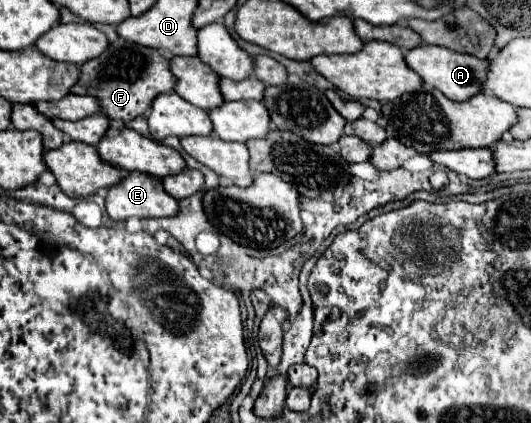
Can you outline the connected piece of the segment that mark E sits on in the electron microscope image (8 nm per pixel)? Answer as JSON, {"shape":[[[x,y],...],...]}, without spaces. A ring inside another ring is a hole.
{"shape":[[[129,172],[119,184],[111,186],[105,198],[107,214],[115,222],[135,218],[161,218],[177,214],[177,200],[167,196],[161,180],[149,174]]]}

